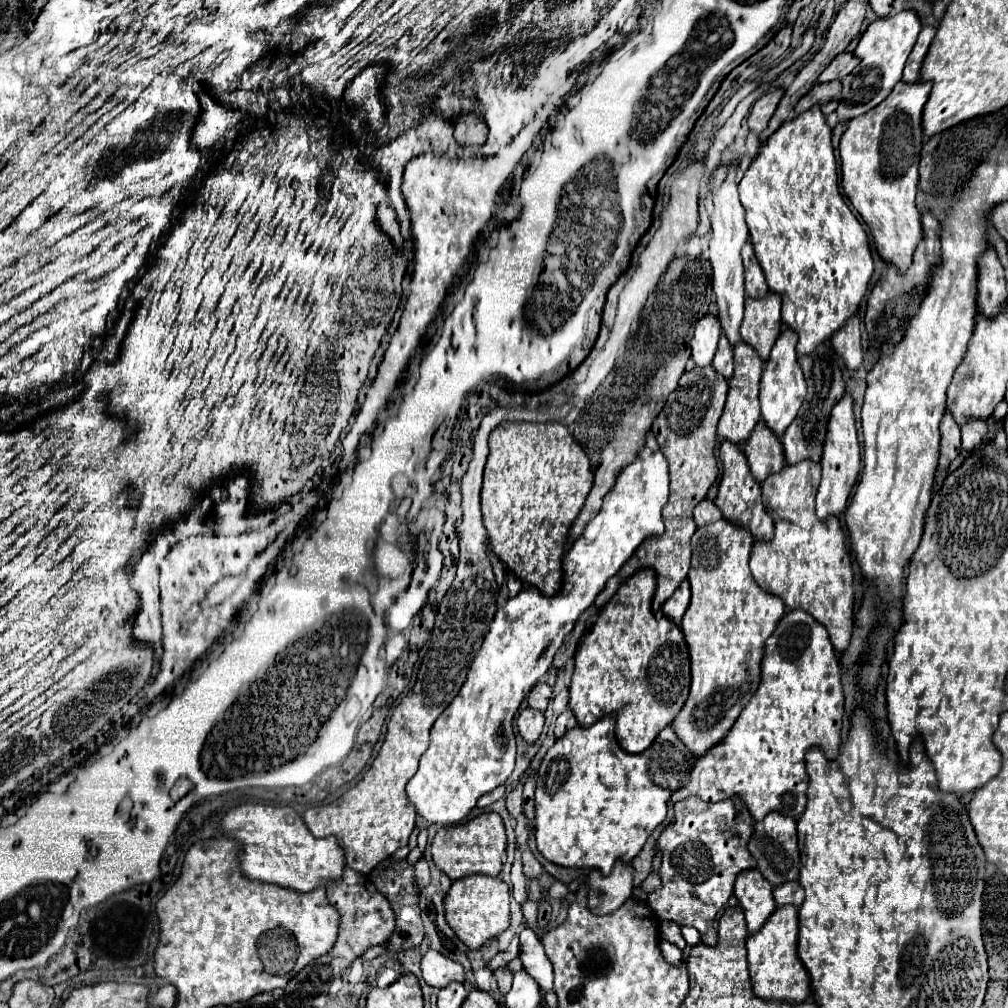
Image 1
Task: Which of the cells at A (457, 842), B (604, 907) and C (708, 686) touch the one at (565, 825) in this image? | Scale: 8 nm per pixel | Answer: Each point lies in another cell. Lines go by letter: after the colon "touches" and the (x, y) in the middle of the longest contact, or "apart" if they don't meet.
A: apart
B: touches (613, 867)
C: touches (683, 741)

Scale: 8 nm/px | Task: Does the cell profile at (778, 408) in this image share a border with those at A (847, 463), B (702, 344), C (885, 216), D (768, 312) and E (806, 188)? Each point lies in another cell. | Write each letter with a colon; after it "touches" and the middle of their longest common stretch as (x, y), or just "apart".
A: apart
B: apart
C: apart
D: touches (774, 343)
E: touches (796, 338)

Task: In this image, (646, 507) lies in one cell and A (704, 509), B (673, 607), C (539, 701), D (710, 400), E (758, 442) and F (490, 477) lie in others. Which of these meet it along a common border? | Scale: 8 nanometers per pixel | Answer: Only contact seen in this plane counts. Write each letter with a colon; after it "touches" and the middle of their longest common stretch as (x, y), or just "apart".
A: apart
B: apart
C: touches (533, 686)
D: touches (665, 502)
E: apart
F: touches (561, 584)

